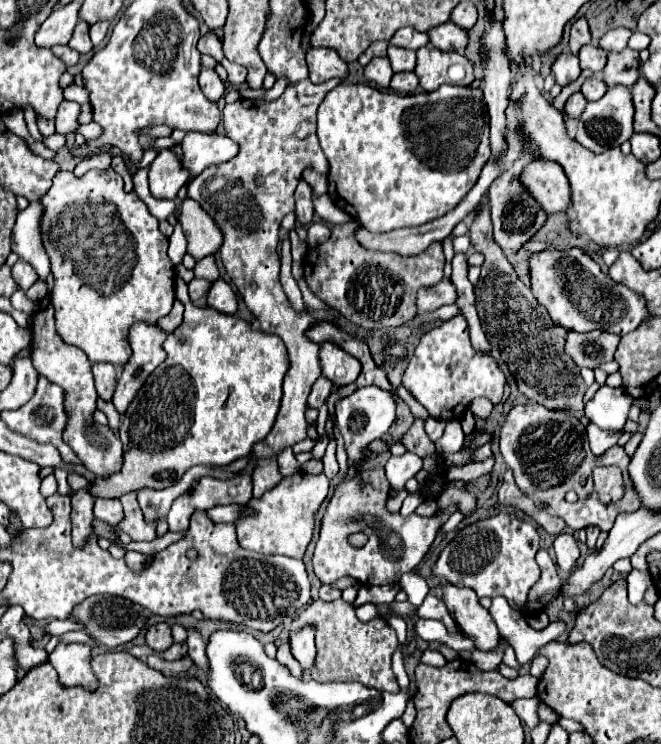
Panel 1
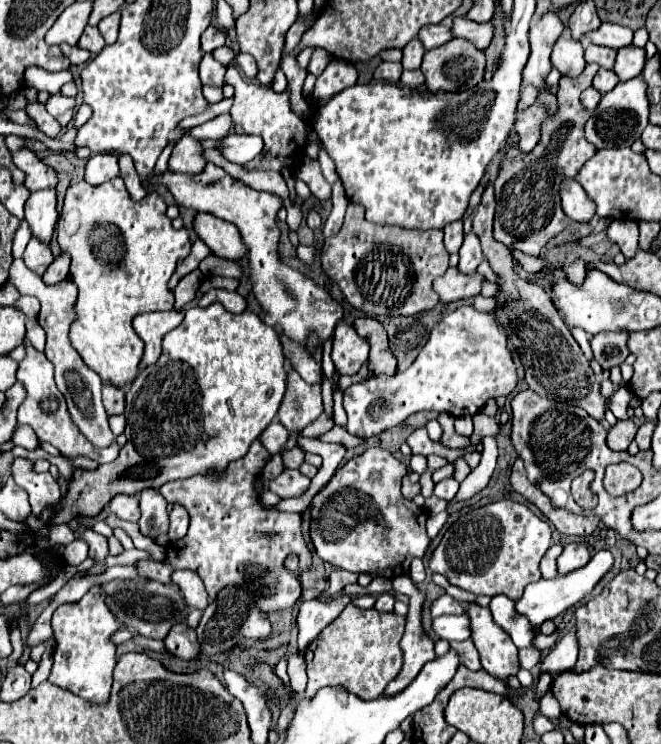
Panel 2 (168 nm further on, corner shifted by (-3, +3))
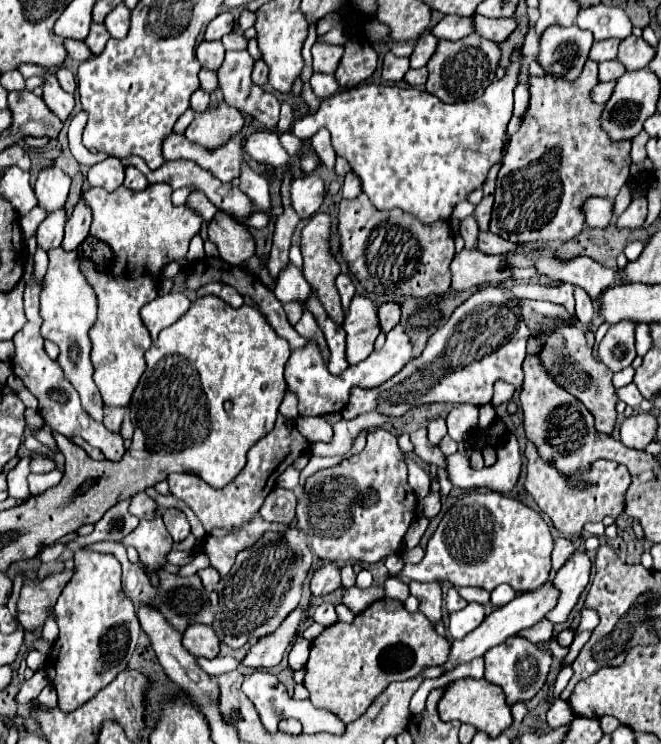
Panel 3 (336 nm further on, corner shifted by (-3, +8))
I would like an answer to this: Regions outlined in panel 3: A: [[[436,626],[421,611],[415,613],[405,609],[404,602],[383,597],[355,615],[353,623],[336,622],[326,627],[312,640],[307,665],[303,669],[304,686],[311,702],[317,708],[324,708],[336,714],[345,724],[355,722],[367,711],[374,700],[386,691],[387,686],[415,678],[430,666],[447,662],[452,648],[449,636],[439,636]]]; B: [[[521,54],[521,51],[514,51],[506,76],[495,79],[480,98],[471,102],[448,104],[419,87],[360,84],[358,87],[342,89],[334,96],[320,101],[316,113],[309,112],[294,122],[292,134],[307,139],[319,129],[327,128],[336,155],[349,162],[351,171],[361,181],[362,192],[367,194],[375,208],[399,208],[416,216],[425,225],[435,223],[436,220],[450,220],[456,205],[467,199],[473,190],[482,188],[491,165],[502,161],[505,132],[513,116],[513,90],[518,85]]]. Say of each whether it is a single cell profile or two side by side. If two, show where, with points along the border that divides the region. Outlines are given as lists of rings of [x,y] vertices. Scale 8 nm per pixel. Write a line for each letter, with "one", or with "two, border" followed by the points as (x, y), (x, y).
A: one
B: one

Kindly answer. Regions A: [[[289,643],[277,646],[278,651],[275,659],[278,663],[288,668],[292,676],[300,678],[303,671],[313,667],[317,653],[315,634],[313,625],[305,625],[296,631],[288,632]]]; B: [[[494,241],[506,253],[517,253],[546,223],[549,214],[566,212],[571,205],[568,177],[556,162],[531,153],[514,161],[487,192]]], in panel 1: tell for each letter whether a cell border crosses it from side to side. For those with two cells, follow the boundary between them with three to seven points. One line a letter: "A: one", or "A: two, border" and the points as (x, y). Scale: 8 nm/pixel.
A: two, border (289, 643), (289, 652), (303, 670)
B: two, border (538, 157), (532, 160), (520, 172), (520, 182), (548, 214)

